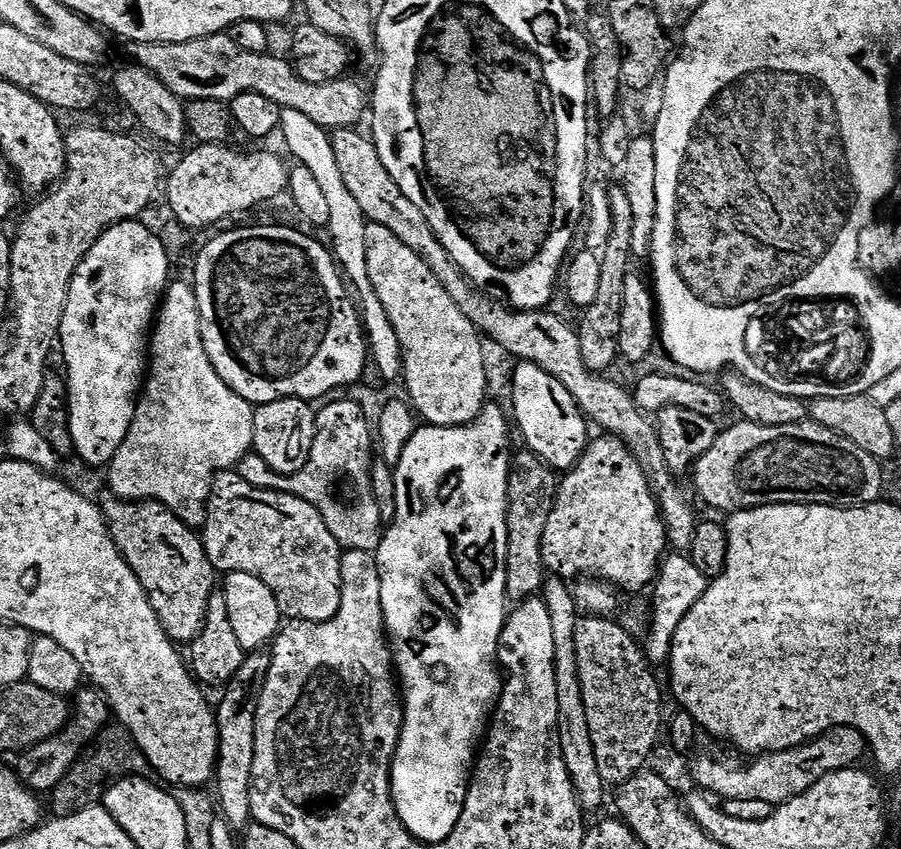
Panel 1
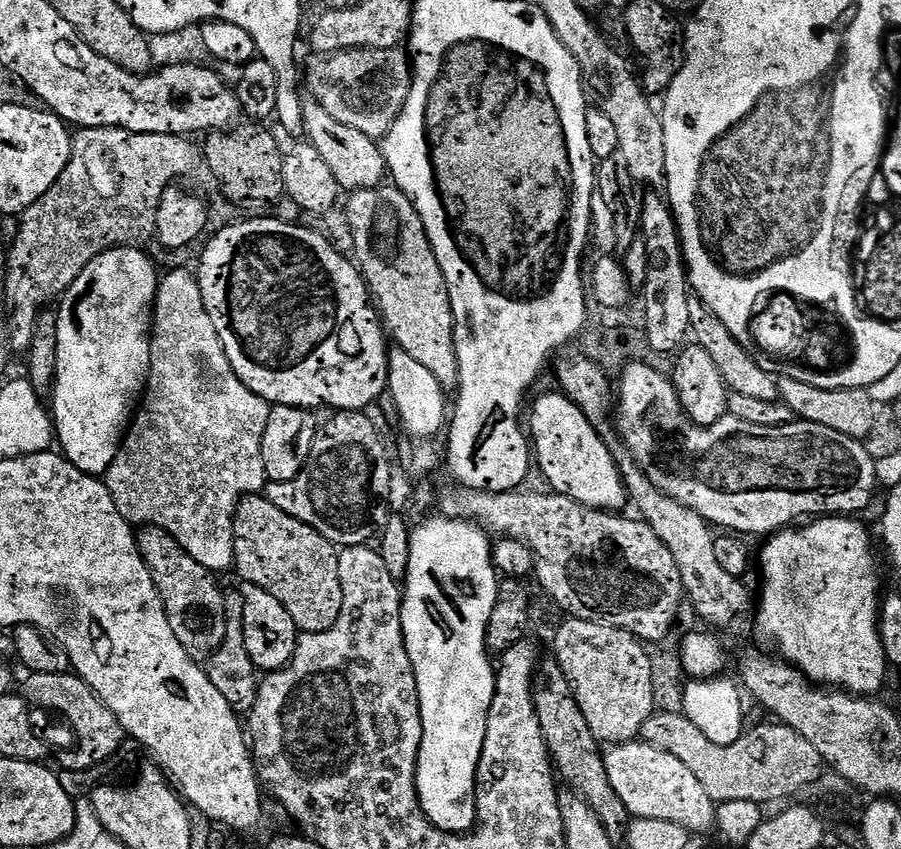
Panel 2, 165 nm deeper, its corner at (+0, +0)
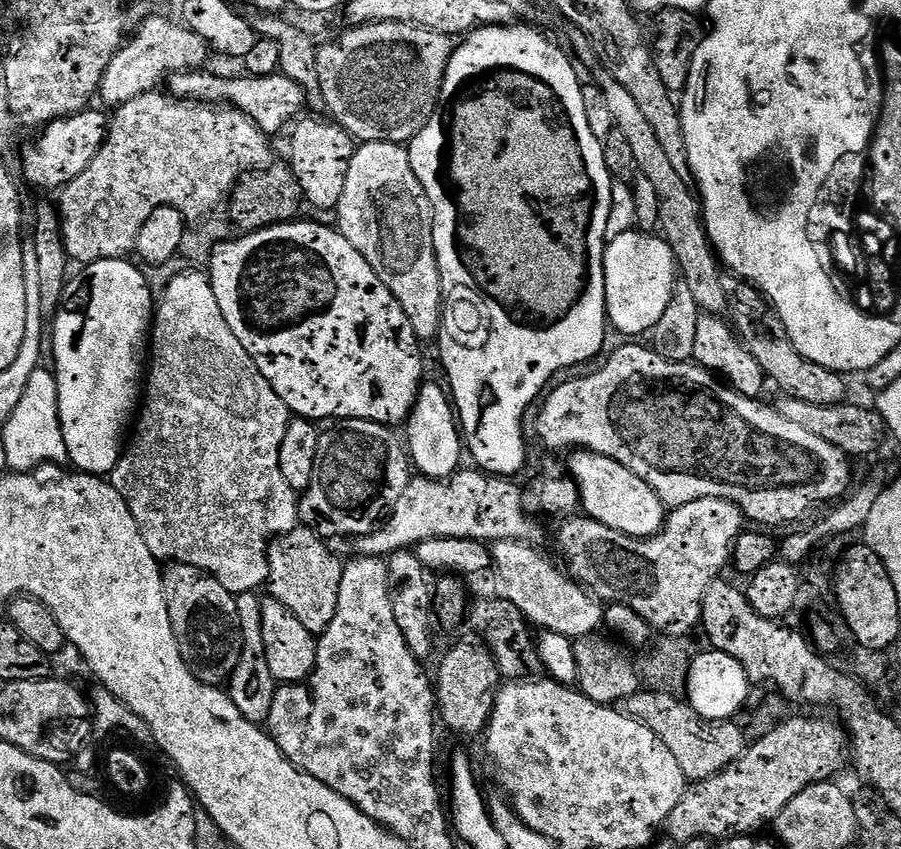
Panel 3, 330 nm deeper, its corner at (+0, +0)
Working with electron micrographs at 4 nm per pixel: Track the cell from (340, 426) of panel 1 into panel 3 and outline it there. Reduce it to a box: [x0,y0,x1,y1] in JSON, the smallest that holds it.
[298,420,410,538]

